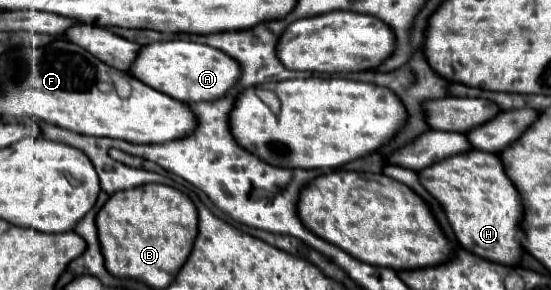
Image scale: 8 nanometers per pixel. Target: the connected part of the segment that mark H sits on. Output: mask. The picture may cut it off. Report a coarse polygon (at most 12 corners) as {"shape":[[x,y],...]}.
{"shape":[[499,154],[419,172],[459,244],[519,266],[523,200]]}

